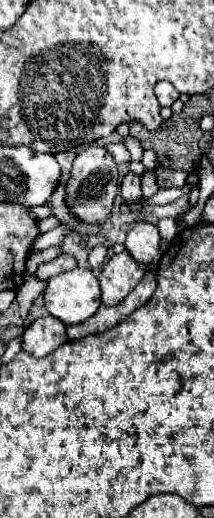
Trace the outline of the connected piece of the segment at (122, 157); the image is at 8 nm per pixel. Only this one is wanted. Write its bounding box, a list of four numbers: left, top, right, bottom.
[105,143,131,163]

